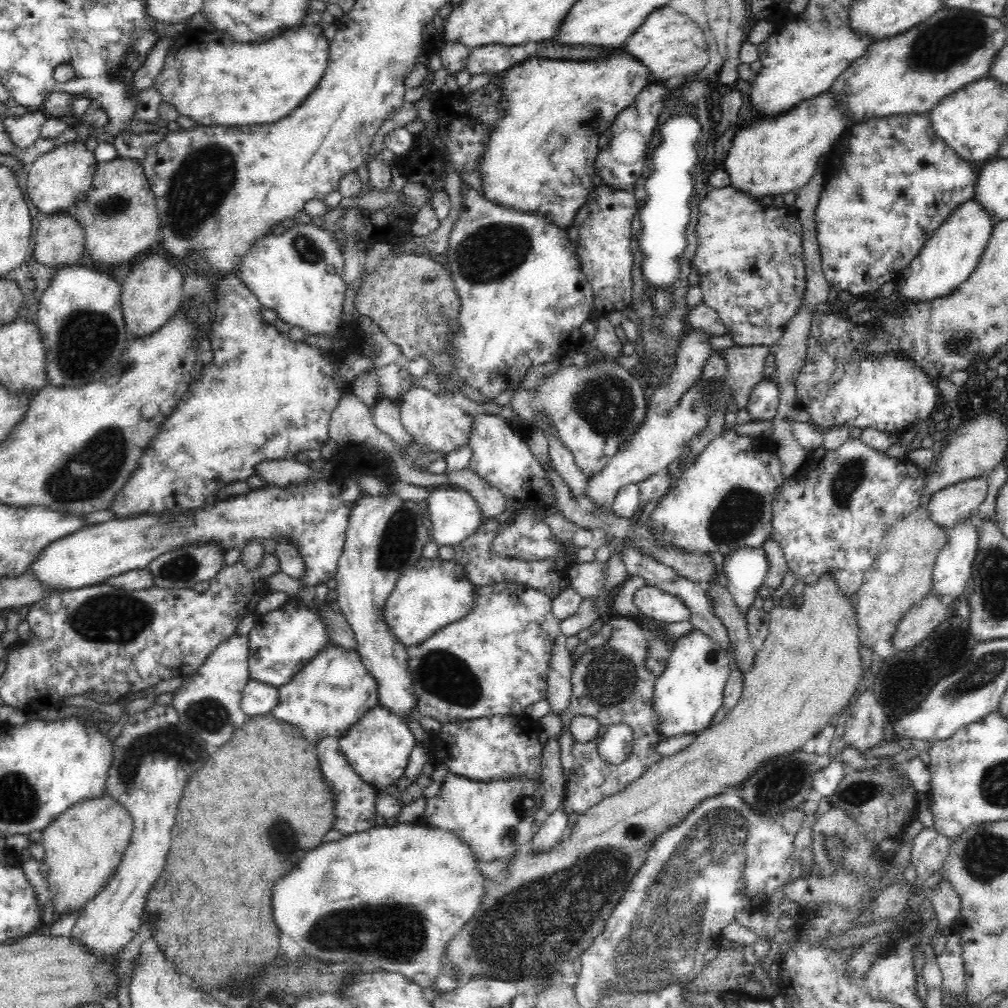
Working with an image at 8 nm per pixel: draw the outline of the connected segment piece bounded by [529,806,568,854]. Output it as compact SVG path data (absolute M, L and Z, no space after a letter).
M560 806L556 812L547 815L546 820L535 828L535 833L529 842L530 853L547 853L558 844L559 840L562 840L562 835L567 829L568 815Z

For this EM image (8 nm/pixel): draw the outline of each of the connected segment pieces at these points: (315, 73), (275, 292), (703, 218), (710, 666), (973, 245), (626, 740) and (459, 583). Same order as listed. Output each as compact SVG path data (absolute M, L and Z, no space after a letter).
M319 12L300 27L293 27L281 35L273 36L273 39L256 43L235 43L216 30L189 28L168 50L153 87L160 93L164 103L172 104L180 115L189 116L198 125L246 127L278 122L314 92L326 72L330 44L323 33L323 21L324 16Z
M295 223L294 226L281 230L278 229L258 239L257 242L242 256L238 268L238 279L250 289L256 296L262 309L270 309L285 320L290 326L306 328L310 334L340 334L342 328L342 303L345 298L343 276L343 265L345 259L337 246L333 233L322 229L312 223Z
M732 185L714 188L703 197L697 225L698 251L691 267L699 273L703 302L718 314L736 345L775 347L788 321L801 308L806 286L802 231L794 206L760 204L759 199L752 199Z
M692 626L690 632L671 642L669 662L656 679L651 697L656 719L659 720L656 741L667 740L678 733L704 731L716 712L722 707L723 692L729 672L731 657L728 650L715 642L702 630Z
M974 197L954 208L944 224L941 224L925 242L918 256L912 259L910 266L902 271L900 278L897 278L896 284L900 294L904 298L916 298L916 301L922 303L954 292L954 289L964 283L977 268L986 250L987 241L990 241L995 223L995 219L979 206Z
M620 724L612 726L606 732L599 742L598 751L606 763L620 765L629 758L632 748L633 738L630 736L630 729Z
M420 557L418 564L403 572L383 607L383 618L391 634L405 647L430 638L447 624L460 620L475 607L476 587L469 582L463 566L455 559Z

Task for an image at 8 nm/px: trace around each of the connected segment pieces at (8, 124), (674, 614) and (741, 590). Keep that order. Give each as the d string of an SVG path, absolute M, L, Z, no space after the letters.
M35 110L22 116L4 117L3 125L12 142L18 148L26 148L41 137L41 128L47 118L42 110Z
M643 586L635 592L633 601L639 612L648 618L670 623L690 621L691 612L684 602L657 586Z
M762 547L737 548L722 558L725 587L734 597L737 607L744 613L752 606L758 588L763 585L768 570L766 553Z

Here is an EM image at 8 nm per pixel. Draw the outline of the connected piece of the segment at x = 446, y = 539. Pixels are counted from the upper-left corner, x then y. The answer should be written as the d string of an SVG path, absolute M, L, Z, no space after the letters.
M430 489L425 515L437 546L454 546L481 526L480 505L464 489Z

